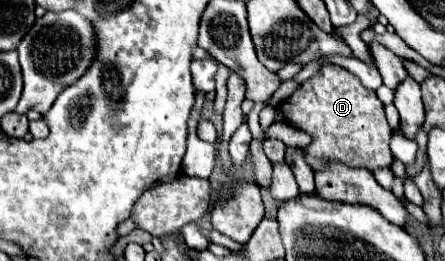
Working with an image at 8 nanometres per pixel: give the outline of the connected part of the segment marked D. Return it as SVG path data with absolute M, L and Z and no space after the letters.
M324 65L318 75L304 81L298 91L286 99L280 113L314 137L312 145L306 147L306 161L316 171L326 161L340 161L348 167L366 167L370 171L392 165L390 135L392 129L384 115L384 105L372 89L366 89L356 75L338 65Z

